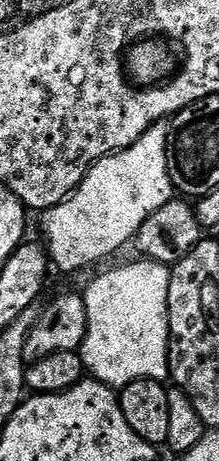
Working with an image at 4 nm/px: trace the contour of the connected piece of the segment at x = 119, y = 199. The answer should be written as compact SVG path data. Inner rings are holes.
M154 123L131 147L95 162L89 168L89 174L83 179L83 183L66 201L56 205L54 209L44 210L43 241L56 268L58 265L63 272L73 273L76 269L85 269L88 265L111 256L116 249L121 249L124 245L128 246L132 242L133 236L140 231L145 220L155 215L159 207L174 200L175 190L167 171L167 151L165 150L168 136L168 124Z

